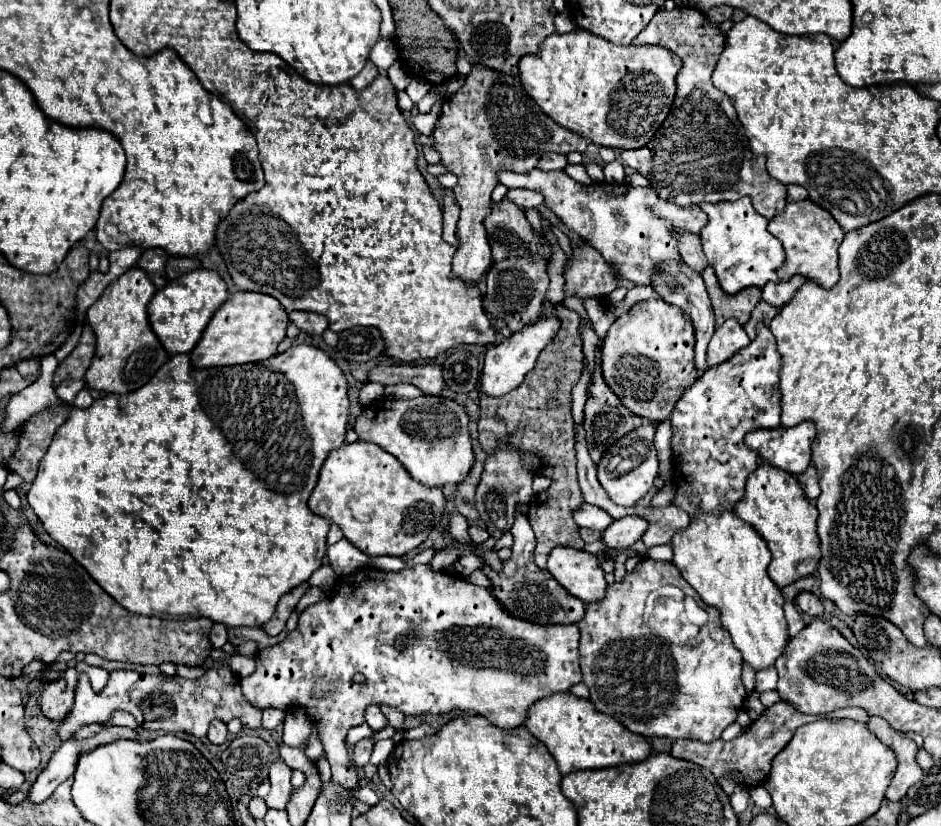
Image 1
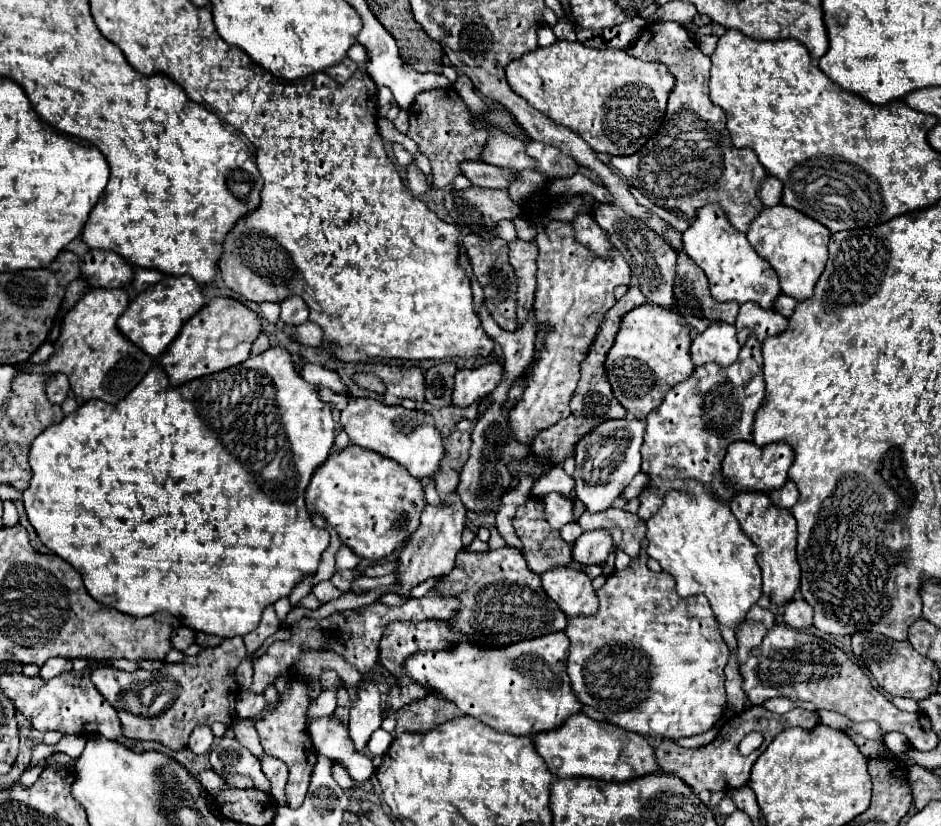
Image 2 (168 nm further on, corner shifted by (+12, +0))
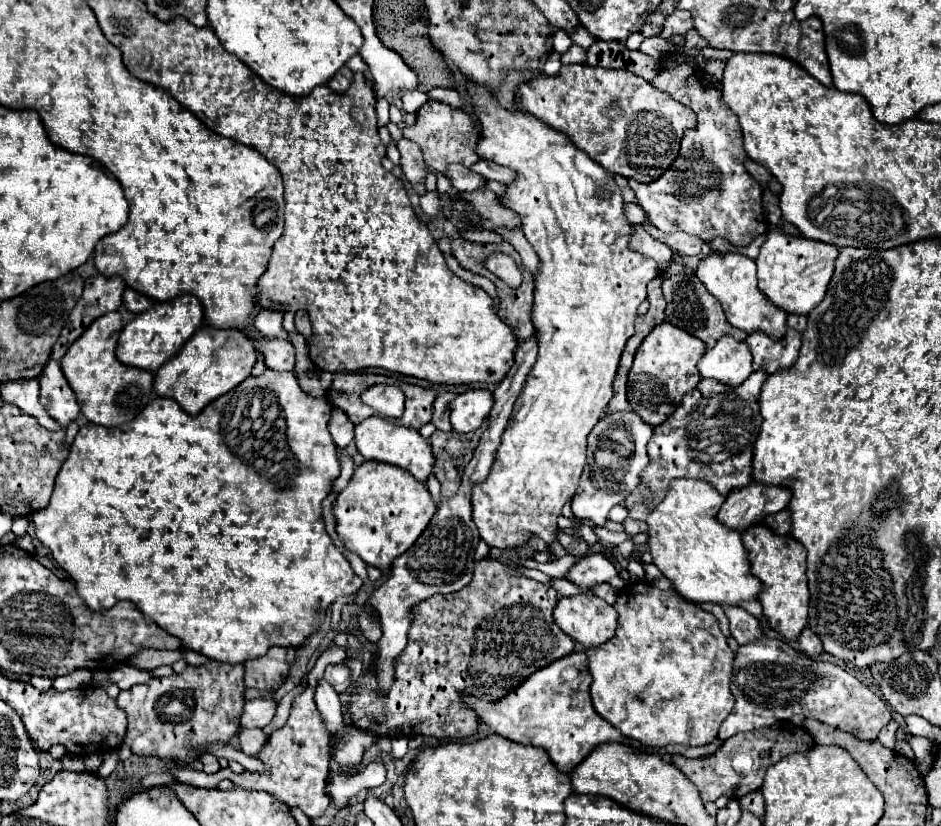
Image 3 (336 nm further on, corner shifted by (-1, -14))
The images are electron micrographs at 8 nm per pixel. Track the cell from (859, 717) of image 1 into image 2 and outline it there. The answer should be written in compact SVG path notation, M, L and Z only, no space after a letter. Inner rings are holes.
M751 706L749 710L743 710L743 712L735 714L733 718L729 718L711 744L707 744L703 748L687 750L687 748L681 748L679 744L675 744L671 740L663 740L657 746L655 756L657 756L657 764L663 772L673 772L673 774L681 776L697 794L701 790L727 792L731 788L741 788L749 782L749 774L751 774L755 760L761 756L761 752L765 752L765 748L773 742L773 738L779 732L783 732L785 728L793 728L793 726L813 728L815 724L819 724L819 712L817 710L811 712L811 710L795 708L793 712L787 712L787 714L771 714L769 710L763 710L761 706ZM749 732L759 732L763 736L763 744L757 750L753 750L749 756L743 756L739 752L739 742Z

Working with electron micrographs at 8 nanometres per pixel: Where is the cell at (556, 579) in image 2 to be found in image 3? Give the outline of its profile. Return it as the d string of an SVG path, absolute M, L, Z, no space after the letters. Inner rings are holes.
M578 594L560 598L554 608L554 622L582 650L598 648L614 636L616 610L596 594Z

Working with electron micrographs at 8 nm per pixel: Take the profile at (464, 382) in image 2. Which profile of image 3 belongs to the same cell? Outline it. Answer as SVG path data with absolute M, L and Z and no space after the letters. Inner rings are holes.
M470 390L456 396L450 404L450 424L458 434L474 432L486 420L494 398L488 390Z

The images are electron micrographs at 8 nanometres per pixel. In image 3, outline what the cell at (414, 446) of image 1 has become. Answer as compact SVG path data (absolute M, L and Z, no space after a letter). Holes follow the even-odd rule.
M370 416L370 418L362 420L360 424L356 424L354 442L356 442L358 452L366 460L378 460L378 462L400 466L400 468L408 470L418 482L426 482L426 478L432 474L432 464L434 464L432 448L416 430L410 430L410 428L398 426L398 424L390 424L388 420L380 418L380 416Z

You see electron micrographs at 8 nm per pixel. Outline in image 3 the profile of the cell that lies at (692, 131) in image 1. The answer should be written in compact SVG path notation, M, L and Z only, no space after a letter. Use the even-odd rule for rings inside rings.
M678 64L670 70L660 70L652 84L690 108L698 118L698 126L684 134L680 154L664 176L652 184L630 180L638 204L662 232L686 232L706 242L720 236L736 248L748 246L756 236L766 232L768 222L760 202L762 188L742 164L746 154L738 116L722 102L720 90L700 82L700 72L694 66Z

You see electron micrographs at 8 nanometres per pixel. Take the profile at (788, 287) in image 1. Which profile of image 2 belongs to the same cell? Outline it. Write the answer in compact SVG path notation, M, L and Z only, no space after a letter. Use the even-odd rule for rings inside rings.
M779 294L779 296L777 296L777 300L773 302L773 310L775 310L775 312L779 312L781 316L789 318L789 316L793 314L793 308L795 308L795 304L797 304L797 300L793 300L791 296Z

